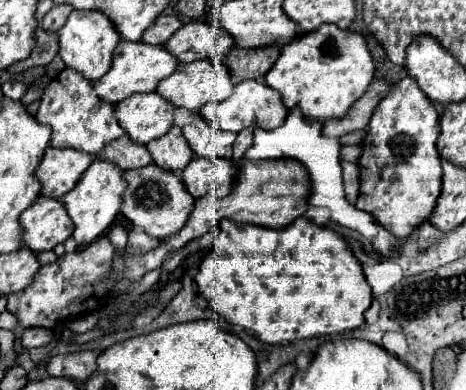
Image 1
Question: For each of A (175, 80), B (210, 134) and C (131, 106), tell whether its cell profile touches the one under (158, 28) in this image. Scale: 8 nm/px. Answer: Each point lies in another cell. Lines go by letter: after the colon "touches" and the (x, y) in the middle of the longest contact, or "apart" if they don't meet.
A: apart
B: apart
C: apart

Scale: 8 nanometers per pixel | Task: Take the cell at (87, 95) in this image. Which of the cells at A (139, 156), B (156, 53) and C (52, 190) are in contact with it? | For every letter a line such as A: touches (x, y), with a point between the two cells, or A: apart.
A: touches (109, 142)
B: touches (100, 97)
C: touches (72, 148)

